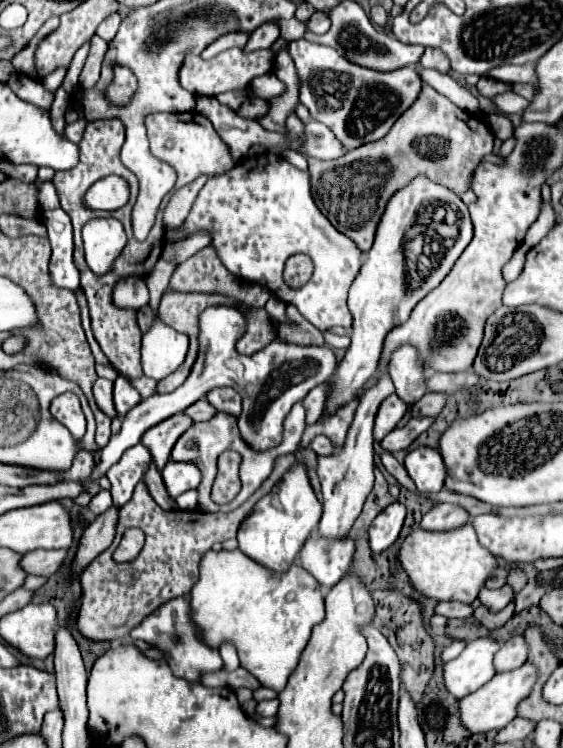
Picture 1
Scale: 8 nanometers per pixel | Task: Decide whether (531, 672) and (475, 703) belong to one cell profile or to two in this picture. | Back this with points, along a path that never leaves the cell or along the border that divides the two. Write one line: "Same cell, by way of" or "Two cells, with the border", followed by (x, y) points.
Same cell, by way of (523, 674), (506, 690)

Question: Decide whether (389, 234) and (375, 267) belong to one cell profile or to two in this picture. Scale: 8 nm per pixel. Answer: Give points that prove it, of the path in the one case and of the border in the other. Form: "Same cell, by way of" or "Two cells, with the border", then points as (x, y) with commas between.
Same cell, by way of (383, 251)

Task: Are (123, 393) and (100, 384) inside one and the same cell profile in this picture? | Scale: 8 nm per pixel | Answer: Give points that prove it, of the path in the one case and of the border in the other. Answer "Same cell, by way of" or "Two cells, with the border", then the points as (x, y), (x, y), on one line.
Two cells, with the border (114, 382), (113, 399), (118, 416)

